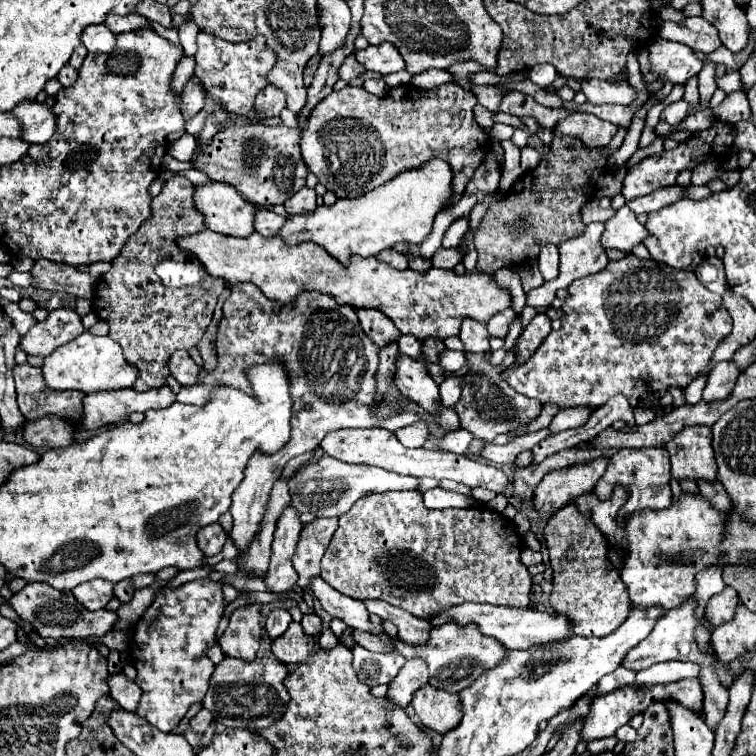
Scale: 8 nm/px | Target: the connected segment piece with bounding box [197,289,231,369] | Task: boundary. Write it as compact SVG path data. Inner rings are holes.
M225 289L225 291L219 295L209 329L205 331L203 339L201 339L201 341L199 341L199 345L197 345L197 349L201 351L201 355L203 355L203 359L205 359L205 369L213 369L213 367L215 367L216 335L219 322L222 318L222 307L225 303L225 299L229 297L229 293L231 293L231 291L229 291L229 289ZM209 363L211 363L211 365L209 365Z

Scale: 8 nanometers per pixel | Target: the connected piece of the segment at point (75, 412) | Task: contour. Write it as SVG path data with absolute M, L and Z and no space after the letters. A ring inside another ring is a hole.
M29 363L15 365L13 377L17 385L17 403L25 419L35 421L39 417L57 415L73 423L83 421L85 395L79 395L79 391L51 391L43 379L41 367Z

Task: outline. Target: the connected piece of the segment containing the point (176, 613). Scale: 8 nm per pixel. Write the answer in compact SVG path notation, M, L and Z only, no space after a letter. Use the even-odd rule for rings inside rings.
M197 579L177 589L161 589L153 605L143 613L133 631L131 657L137 669L135 683L143 695L137 715L157 729L169 733L179 725L193 703L201 703L207 693L215 665L207 657L209 641L215 645L215 631L223 615L221 585L211 579Z

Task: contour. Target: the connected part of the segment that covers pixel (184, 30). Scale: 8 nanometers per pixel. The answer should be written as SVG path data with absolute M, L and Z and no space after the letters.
M193 17L187 23L183 23L183 27L177 27L177 31L179 31L179 39L181 39L185 55L195 55L195 51L197 51L195 37L199 33L199 27L193 23Z

